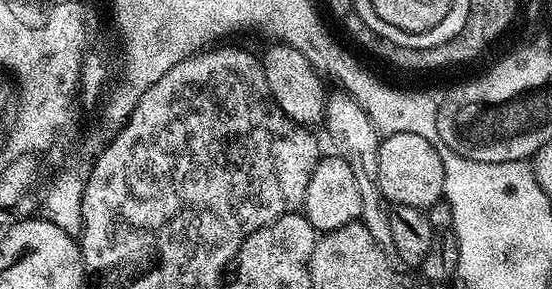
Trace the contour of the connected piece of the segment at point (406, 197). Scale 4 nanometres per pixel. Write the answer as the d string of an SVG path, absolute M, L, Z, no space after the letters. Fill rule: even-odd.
M395 133L381 139L377 180L383 197L393 205L430 209L445 194L443 161L439 161L439 153L435 153L431 141L427 141L427 137L419 137L419 133Z

